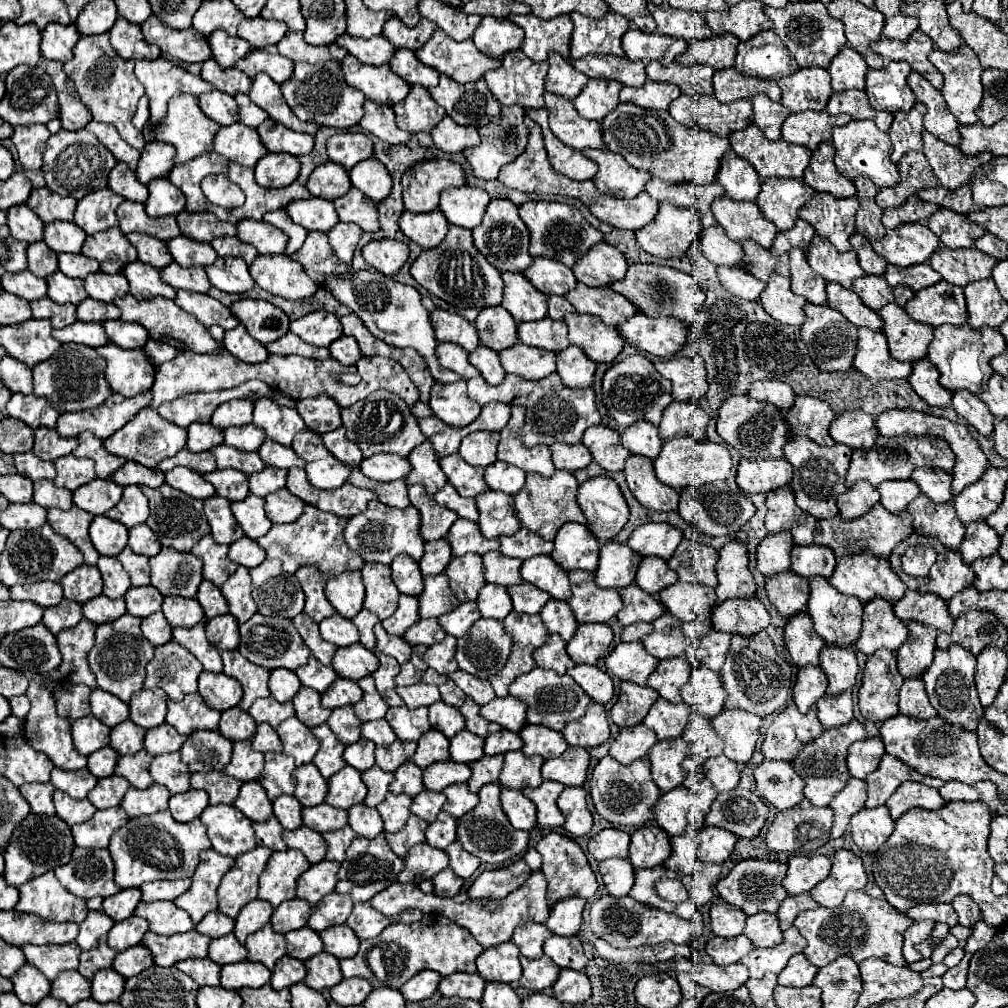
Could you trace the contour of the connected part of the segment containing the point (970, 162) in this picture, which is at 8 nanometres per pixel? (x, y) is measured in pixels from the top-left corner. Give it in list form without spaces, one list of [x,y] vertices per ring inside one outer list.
[[[923,131],[923,141],[925,141],[923,153],[927,153],[927,161],[931,163],[941,185],[947,189],[957,189],[969,183],[969,175],[973,173],[973,167],[981,167],[981,163],[989,163],[989,159],[993,157],[991,153],[967,157],[957,147],[937,139],[929,131]]]

